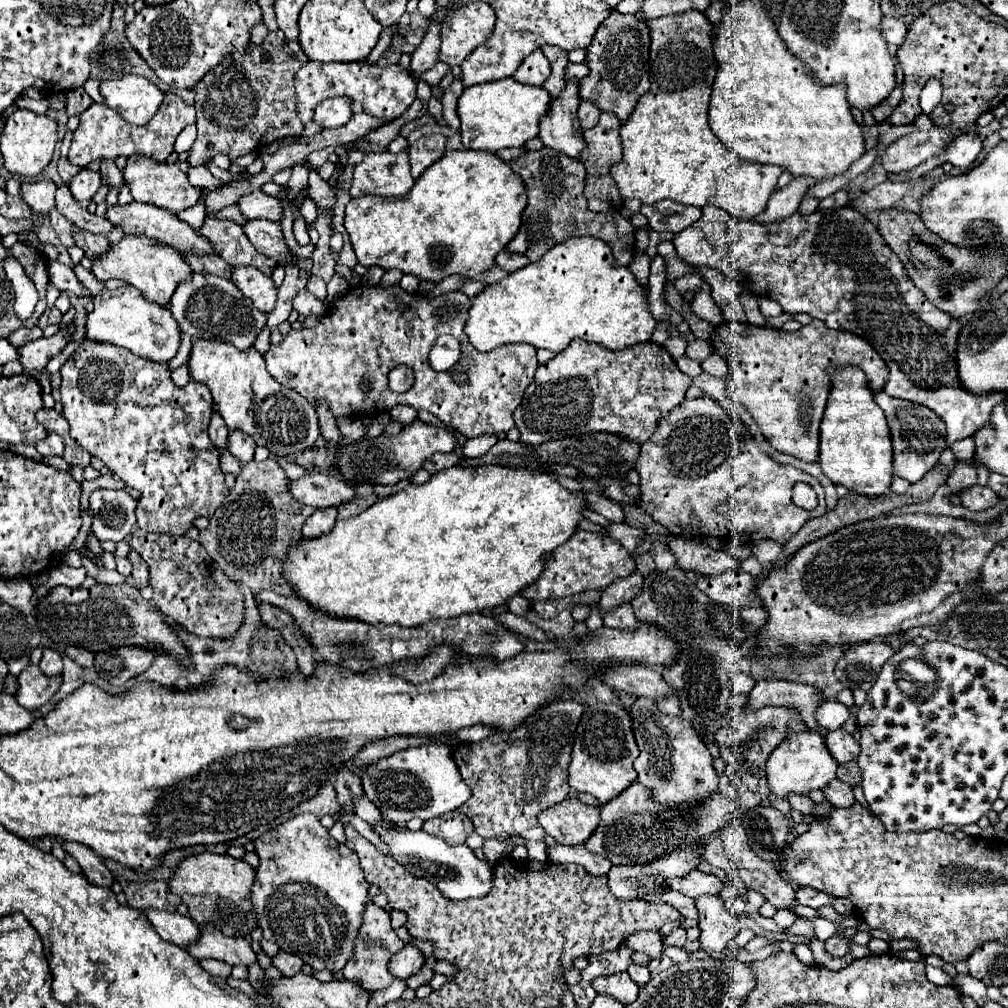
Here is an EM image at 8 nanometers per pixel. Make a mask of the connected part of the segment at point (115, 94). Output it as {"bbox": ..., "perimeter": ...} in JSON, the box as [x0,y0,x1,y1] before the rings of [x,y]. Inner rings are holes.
{"bbox":[99,76,163,126],"perimeter":[[[123,76],[119,80],[105,80],[99,86],[105,106],[119,112],[129,124],[143,126],[155,116],[163,92],[143,76]]]}

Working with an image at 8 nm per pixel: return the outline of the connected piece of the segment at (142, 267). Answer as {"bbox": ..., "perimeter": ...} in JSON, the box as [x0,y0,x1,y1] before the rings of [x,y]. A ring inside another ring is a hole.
{"bbox":[93,236,193,304],"perimeter":[[[125,236],[121,242],[113,244],[111,250],[103,256],[99,256],[93,262],[93,270],[97,280],[105,282],[111,278],[117,278],[121,282],[127,282],[135,288],[139,288],[147,300],[153,300],[157,304],[169,304],[173,292],[181,282],[187,282],[193,278],[193,270],[183,260],[183,256],[169,248],[167,244],[161,244],[159,240],[147,238],[147,236]]]}

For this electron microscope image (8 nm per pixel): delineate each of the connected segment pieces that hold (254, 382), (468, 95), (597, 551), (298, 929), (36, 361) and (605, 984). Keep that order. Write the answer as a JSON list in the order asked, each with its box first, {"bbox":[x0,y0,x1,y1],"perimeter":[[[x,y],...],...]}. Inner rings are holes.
[{"bbox":[189,340,319,456],"perimeter":[[[193,340],[189,356],[189,374],[195,382],[211,390],[213,402],[229,430],[241,430],[255,438],[277,456],[291,456],[315,446],[319,438],[319,420],[315,408],[297,392],[277,384],[265,368],[265,358],[249,348],[245,352],[219,340]]]},{"bbox":[457,78,553,152],"perimeter":[[[513,78],[465,88],[457,108],[463,146],[469,150],[489,152],[497,152],[501,148],[521,148],[527,140],[539,136],[539,120],[547,116],[551,102],[553,98],[543,86],[527,86]]]},{"bbox":[523,530,635,600],"perimeter":[[[577,530],[573,538],[553,552],[553,558],[545,566],[545,572],[539,578],[539,584],[523,590],[523,596],[529,600],[555,600],[583,592],[587,588],[607,588],[615,578],[629,576],[635,570],[633,558],[621,544],[613,544],[611,538],[603,534],[593,534],[587,530]],[[619,574],[619,576],[613,576]]]},{"bbox":[253,814,369,972],"perimeter":[[[299,814],[293,820],[265,832],[255,840],[255,852],[261,858],[253,886],[253,904],[259,914],[259,926],[263,938],[277,942],[283,952],[291,952],[303,958],[305,964],[315,970],[341,972],[343,966],[353,958],[353,946],[363,926],[365,900],[369,894],[369,882],[363,876],[359,858],[345,844],[331,838],[329,830],[319,824],[313,814]]]},{"bbox":[19,322,75,374],"perimeter":[[[75,322],[63,326],[51,338],[43,336],[43,338],[39,338],[35,342],[27,342],[25,346],[21,346],[19,352],[21,352],[21,364],[23,364],[25,372],[31,374],[37,368],[45,368],[47,362],[53,356],[57,356],[73,340],[73,332],[75,332]]]},{"bbox":[593,972,639,1004],"perimeter":[[[621,972],[617,976],[603,976],[601,980],[593,980],[593,988],[597,990],[597,994],[609,994],[621,1004],[631,1004],[639,994],[639,986],[631,980],[627,972]]]}]

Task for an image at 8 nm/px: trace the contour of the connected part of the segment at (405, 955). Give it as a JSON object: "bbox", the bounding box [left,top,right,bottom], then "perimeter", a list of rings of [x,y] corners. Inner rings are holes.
{"bbox":[389,944,425,980],"perimeter":[[[409,944],[403,948],[403,952],[393,956],[393,960],[389,962],[389,970],[393,972],[393,976],[403,980],[417,974],[423,966],[425,966],[423,952],[417,946],[409,946]]]}

